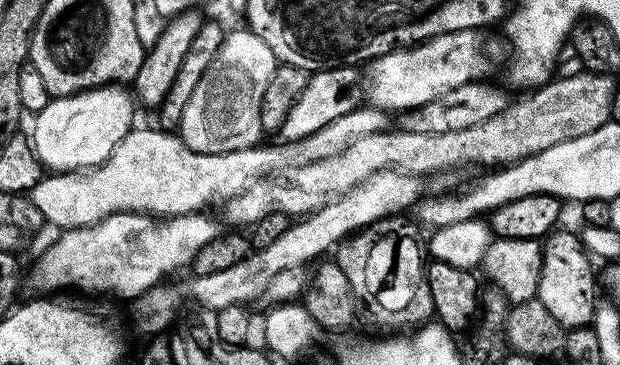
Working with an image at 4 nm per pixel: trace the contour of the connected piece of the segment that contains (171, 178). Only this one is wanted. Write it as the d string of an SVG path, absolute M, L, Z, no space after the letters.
M360 107L298 141L215 153L196 153L180 136L157 127L133 127L101 165L92 171L54 172L42 176L41 182L31 190L31 198L46 222L50 226L58 225L61 231L100 225L107 218L121 213L160 215L165 219L183 216L204 210L204 205L216 197L224 203L244 192L254 181L271 174L336 157L355 138L382 132L388 126L386 117L384 110Z

